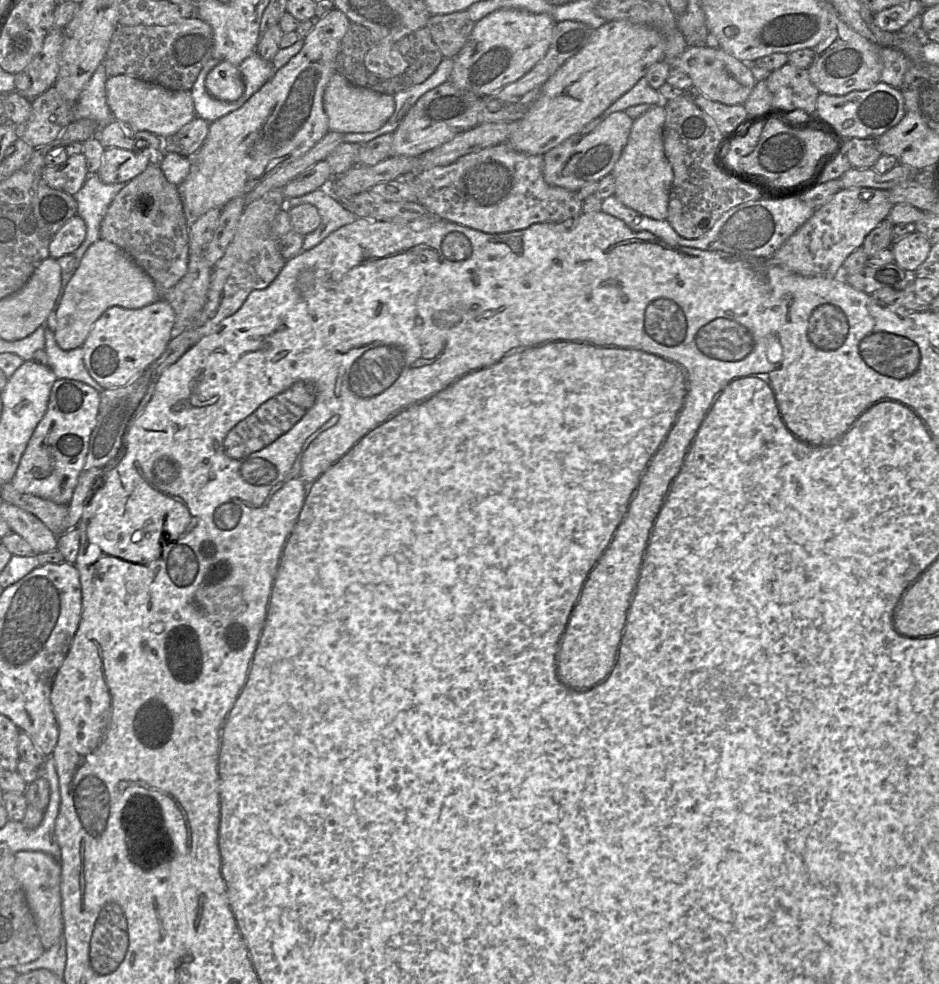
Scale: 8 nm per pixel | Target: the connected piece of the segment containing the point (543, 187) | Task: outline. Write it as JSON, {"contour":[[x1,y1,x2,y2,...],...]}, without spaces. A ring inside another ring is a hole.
{"contour":[[507,142,499,143,494,146,483,148,479,151,466,154,455,162,444,165,436,166,428,170,419,172,411,178,411,182,415,187,416,202,422,204,430,211,437,214,442,219,454,222,463,226,467,226,472,229,483,231,486,233,503,233,514,230,520,230,526,228,534,223,549,222,549,223,562,223,566,228,572,228,575,226,579,216,583,212,582,200,579,199,577,192,568,190,560,186,554,186,548,184,543,175,543,155,532,155,525,152,514,149]]}

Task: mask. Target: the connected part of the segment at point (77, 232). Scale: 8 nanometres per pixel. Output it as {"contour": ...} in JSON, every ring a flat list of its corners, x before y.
{"contour":[[76,214,54,236,49,245,49,256,58,259,75,252,84,242,86,233,84,220]]}

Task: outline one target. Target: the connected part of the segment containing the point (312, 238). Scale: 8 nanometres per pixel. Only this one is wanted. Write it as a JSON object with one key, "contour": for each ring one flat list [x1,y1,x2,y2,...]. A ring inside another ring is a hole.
{"contour":[[319,188,305,195,286,199,286,207,301,204,314,205,321,217,319,226,304,236,302,251,315,247,333,231,360,218,337,201,327,188]]}

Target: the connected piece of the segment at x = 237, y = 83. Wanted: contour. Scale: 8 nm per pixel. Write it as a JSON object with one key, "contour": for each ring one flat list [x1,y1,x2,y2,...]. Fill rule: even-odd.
{"contour":[[222,61,206,76,205,87,210,95,221,101,235,101,244,92,245,85,238,66]]}

